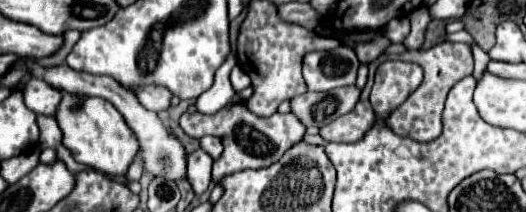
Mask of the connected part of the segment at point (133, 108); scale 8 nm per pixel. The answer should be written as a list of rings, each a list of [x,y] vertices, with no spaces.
[[[37,62],[29,64],[31,66],[31,76],[45,80],[47,84],[51,84],[57,90],[65,90],[65,92],[79,92],[79,94],[87,94],[87,96],[99,96],[103,100],[109,100],[125,118],[125,122],[129,124],[129,128],[137,134],[139,144],[141,144],[141,162],[143,162],[143,170],[149,172],[151,176],[159,176],[171,182],[179,182],[185,180],[187,170],[185,170],[185,148],[181,144],[181,140],[163,126],[163,122],[159,120],[159,116],[151,110],[145,110],[139,100],[135,98],[135,94],[131,90],[125,90],[125,86],[121,86],[117,80],[109,78],[109,76],[93,76],[93,74],[83,74],[83,72],[75,72],[71,70],[67,64],[63,66],[55,66],[55,68],[41,68]]]

